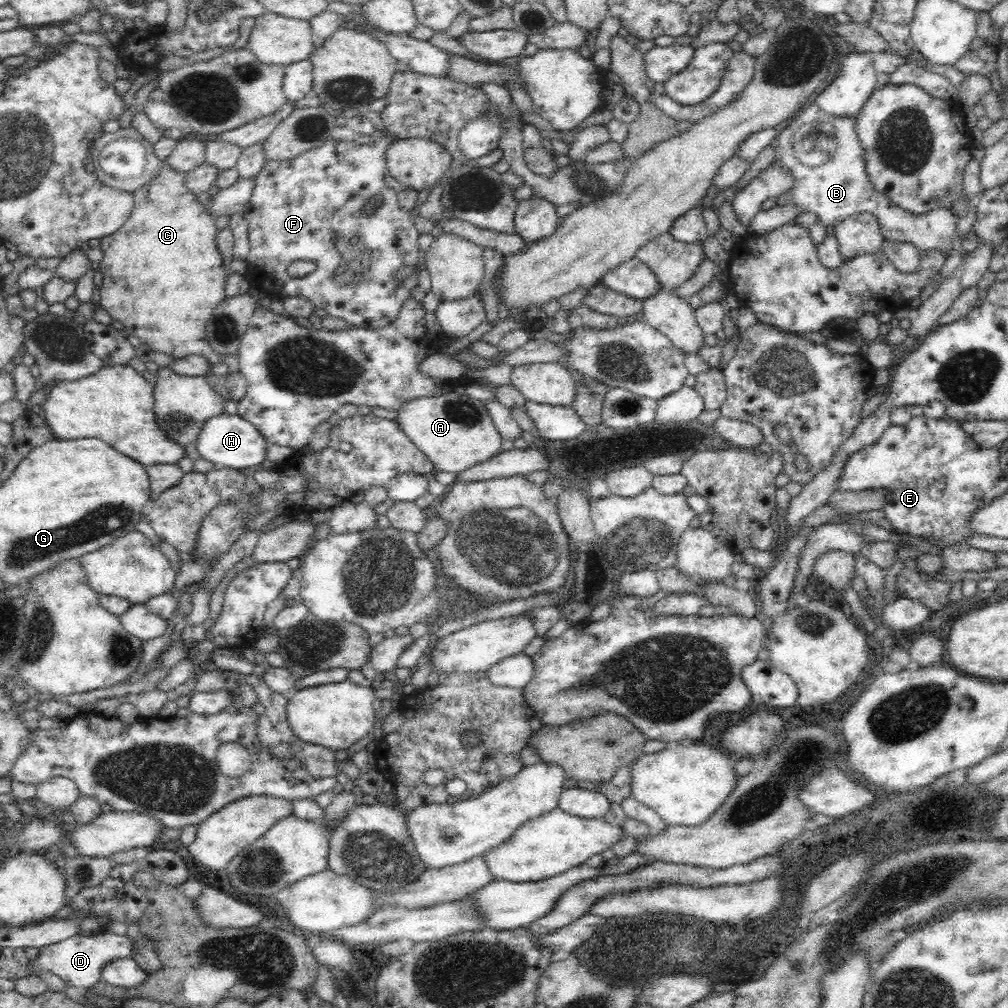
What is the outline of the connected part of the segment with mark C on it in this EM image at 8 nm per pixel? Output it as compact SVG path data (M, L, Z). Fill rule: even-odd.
M163 162L160 173L149 184L133 192L134 210L130 218L114 234L99 238L103 258L99 271L104 275L100 287L100 304L113 320L120 320L127 335L138 336L146 346L173 358L197 354L210 364L218 364L224 356L212 350L206 341L207 321L227 296L224 282L227 272L216 246L218 229L208 208L198 203L198 196L186 189L186 174L178 173Z

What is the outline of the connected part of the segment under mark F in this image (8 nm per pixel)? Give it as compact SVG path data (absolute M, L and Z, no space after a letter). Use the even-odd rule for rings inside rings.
M385 134L378 141L371 141L369 144L359 146L354 141L343 142L336 140L326 140L322 146L312 148L304 154L284 161L267 161L262 171L254 177L254 189L250 201L241 211L244 213L244 219L248 223L247 236L249 238L250 250L247 255L247 272L244 275L250 284L255 285L262 295L268 295L270 298L282 300L284 297L301 296L308 299L315 307L322 308L328 314L344 320L347 324L354 327L368 327L379 329L383 326L394 323L397 314L404 310L404 301L411 297L411 291L418 286L417 274L409 278L404 278L402 282L397 280L396 272L404 266L418 266L418 229L412 221L409 211L405 211L399 206L397 193L389 188L384 182L384 175L388 173L386 167L386 152L396 140L395 136ZM373 196L382 198L382 206L374 214L366 214L364 208Z

